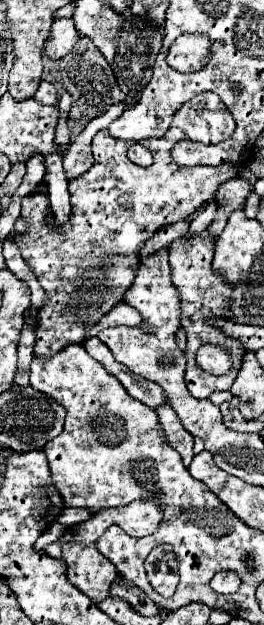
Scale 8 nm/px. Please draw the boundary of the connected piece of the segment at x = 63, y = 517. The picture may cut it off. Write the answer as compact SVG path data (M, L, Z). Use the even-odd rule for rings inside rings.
M65 508L65 512L61 512L57 520L65 526L71 526L71 524L87 520L89 514L93 514L93 510L89 510L89 508Z

